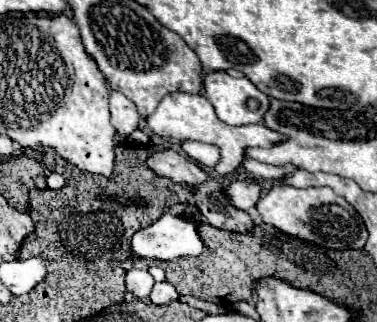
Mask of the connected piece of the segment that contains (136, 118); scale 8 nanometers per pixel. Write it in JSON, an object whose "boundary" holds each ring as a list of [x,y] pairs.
{"boundary":[[[122,92],[110,94],[110,114],[112,114],[112,126],[122,138],[128,138],[134,130],[140,128],[140,114],[136,106]]]}

